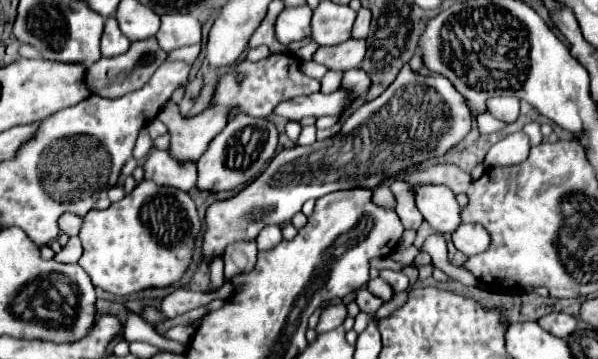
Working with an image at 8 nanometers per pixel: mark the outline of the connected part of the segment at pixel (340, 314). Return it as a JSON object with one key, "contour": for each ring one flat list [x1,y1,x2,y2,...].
{"contour":[[344,303,340,305,334,305,334,307,328,307,326,311,322,311,322,317,320,317,320,323,316,327,318,333,326,333,326,331,332,331,336,327,340,327,344,323,344,319,348,317,348,309]]}

